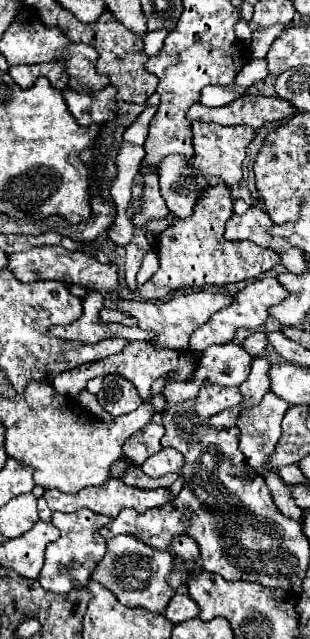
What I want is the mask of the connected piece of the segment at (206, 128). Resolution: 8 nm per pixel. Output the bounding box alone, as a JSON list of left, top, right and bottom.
[193,122,255,186]

